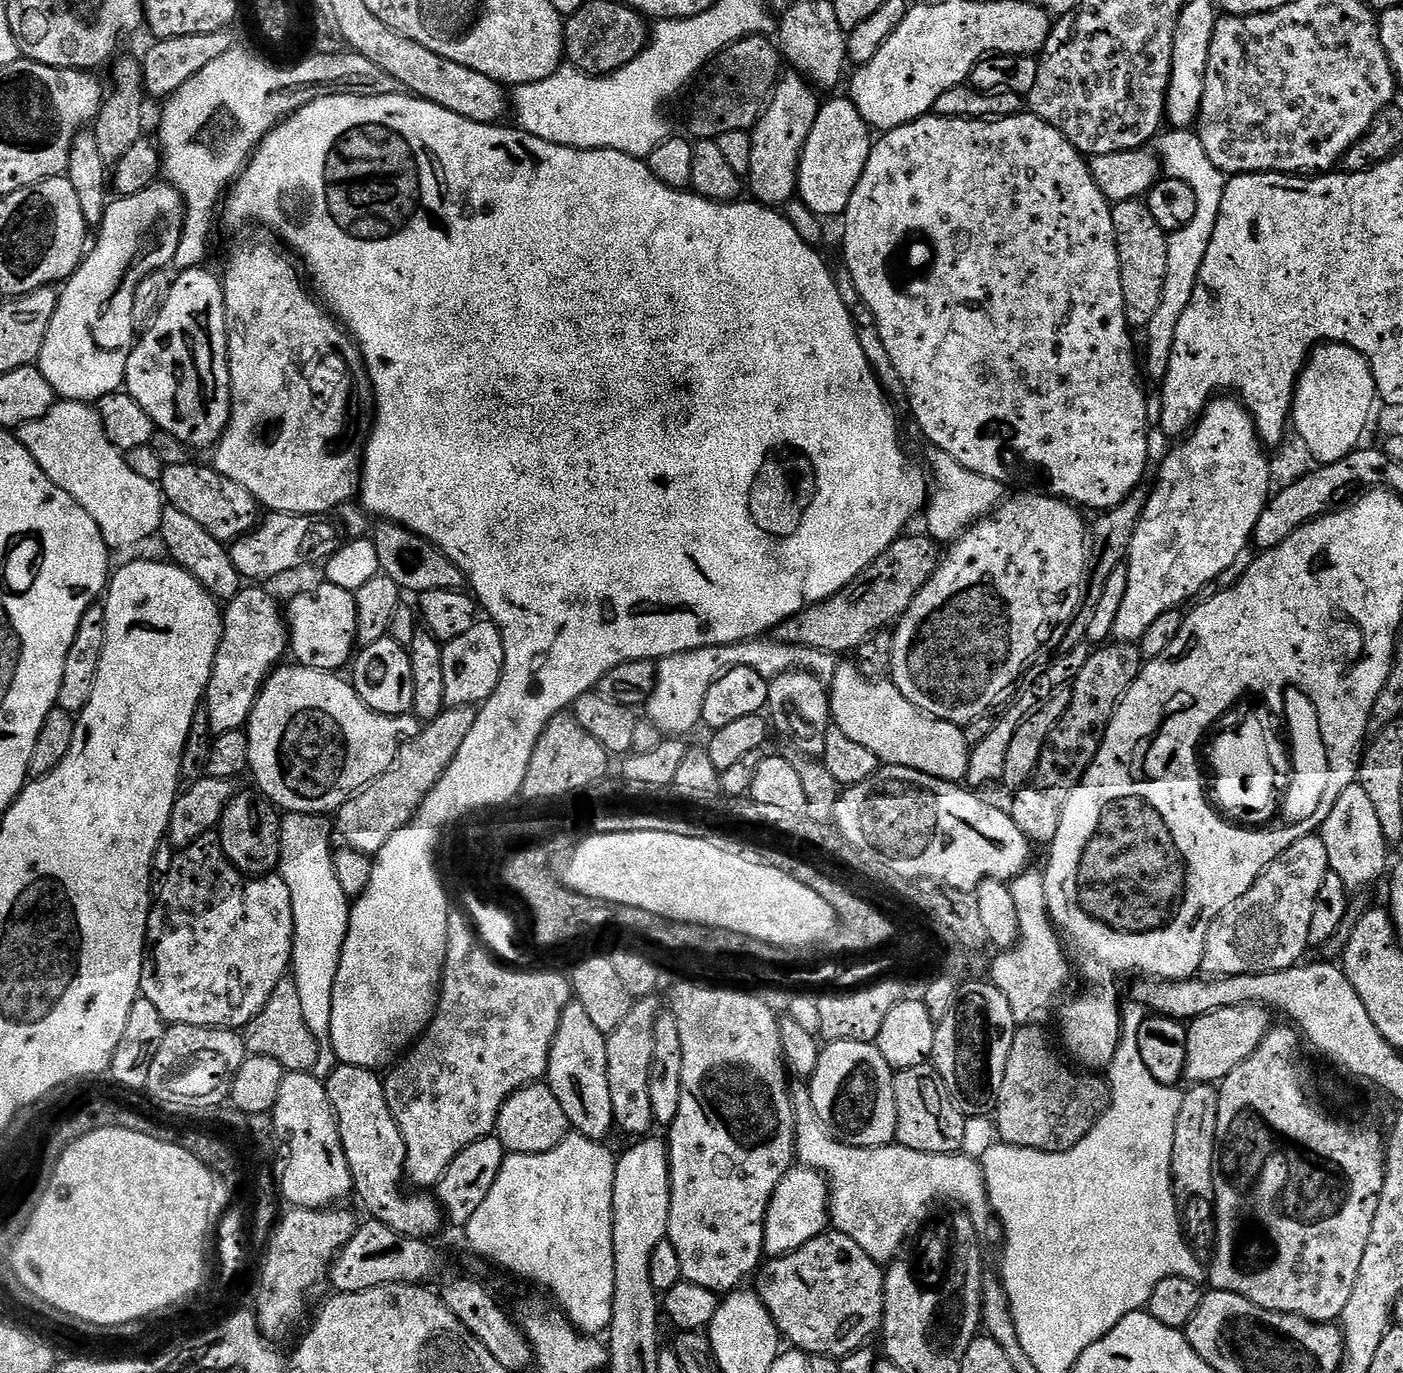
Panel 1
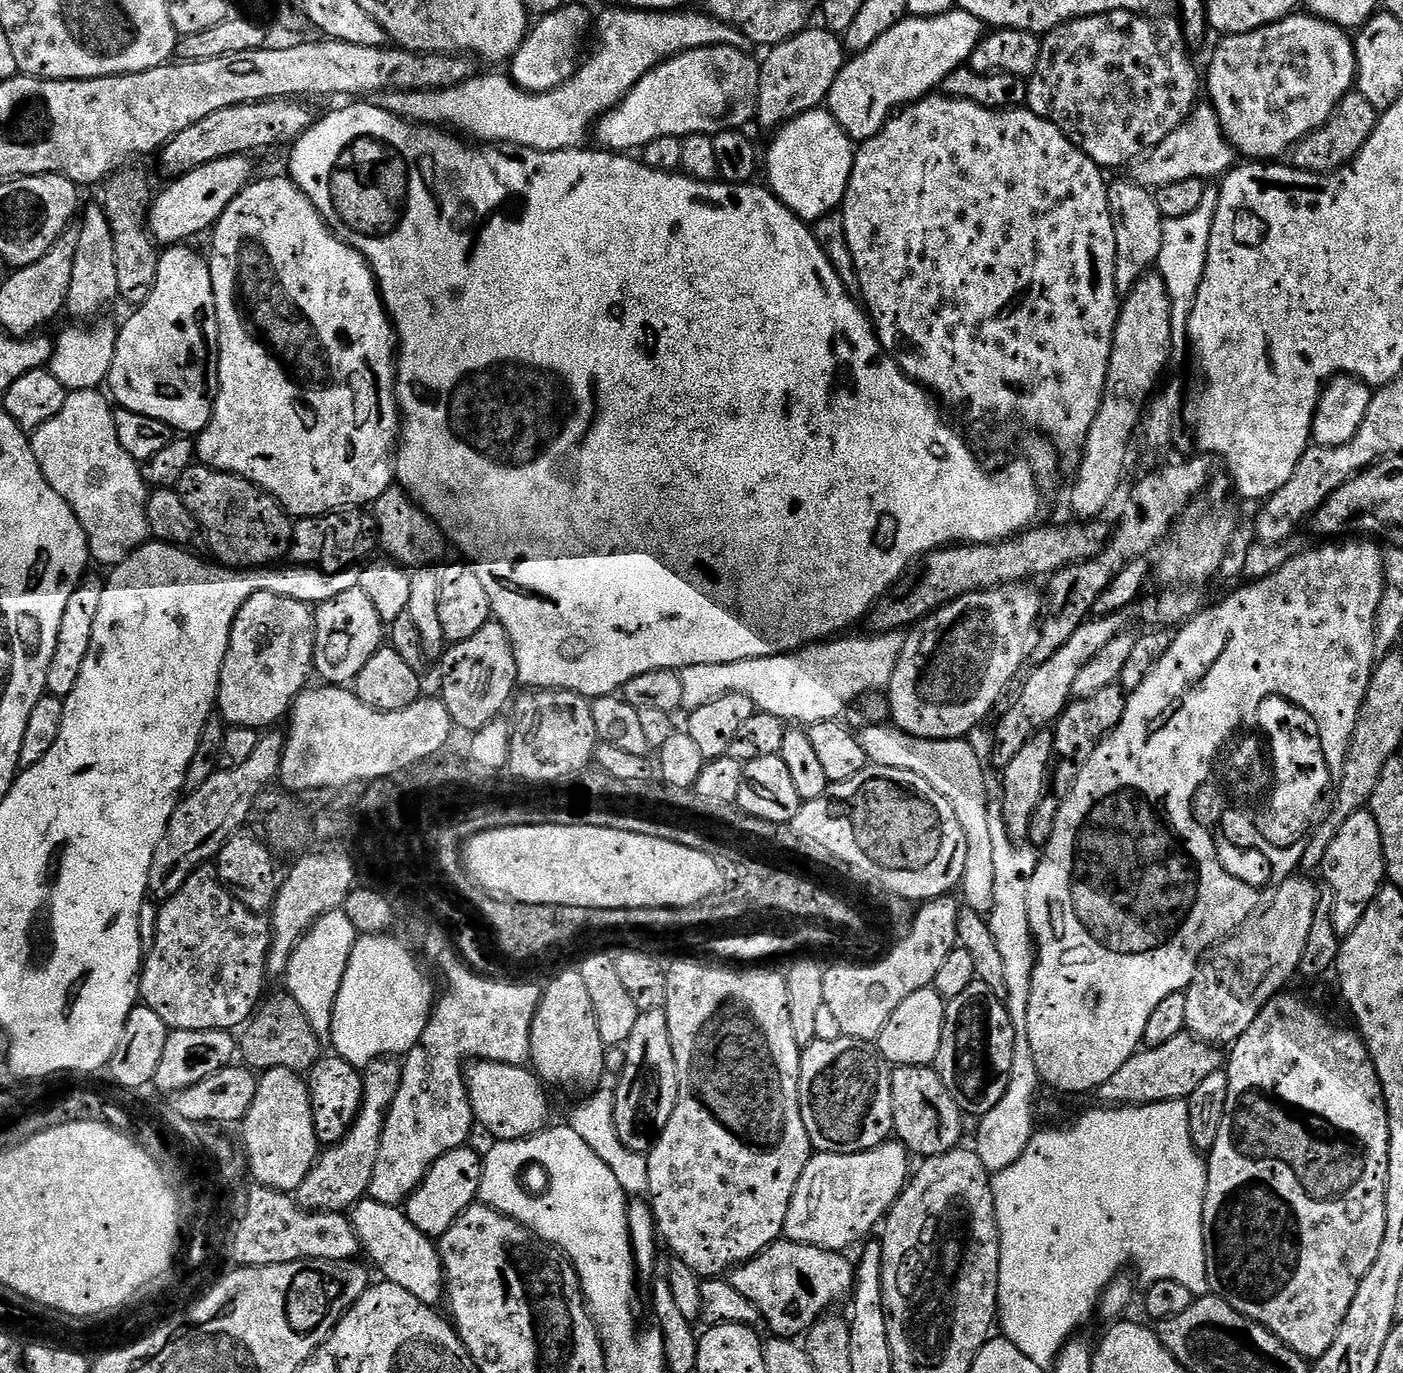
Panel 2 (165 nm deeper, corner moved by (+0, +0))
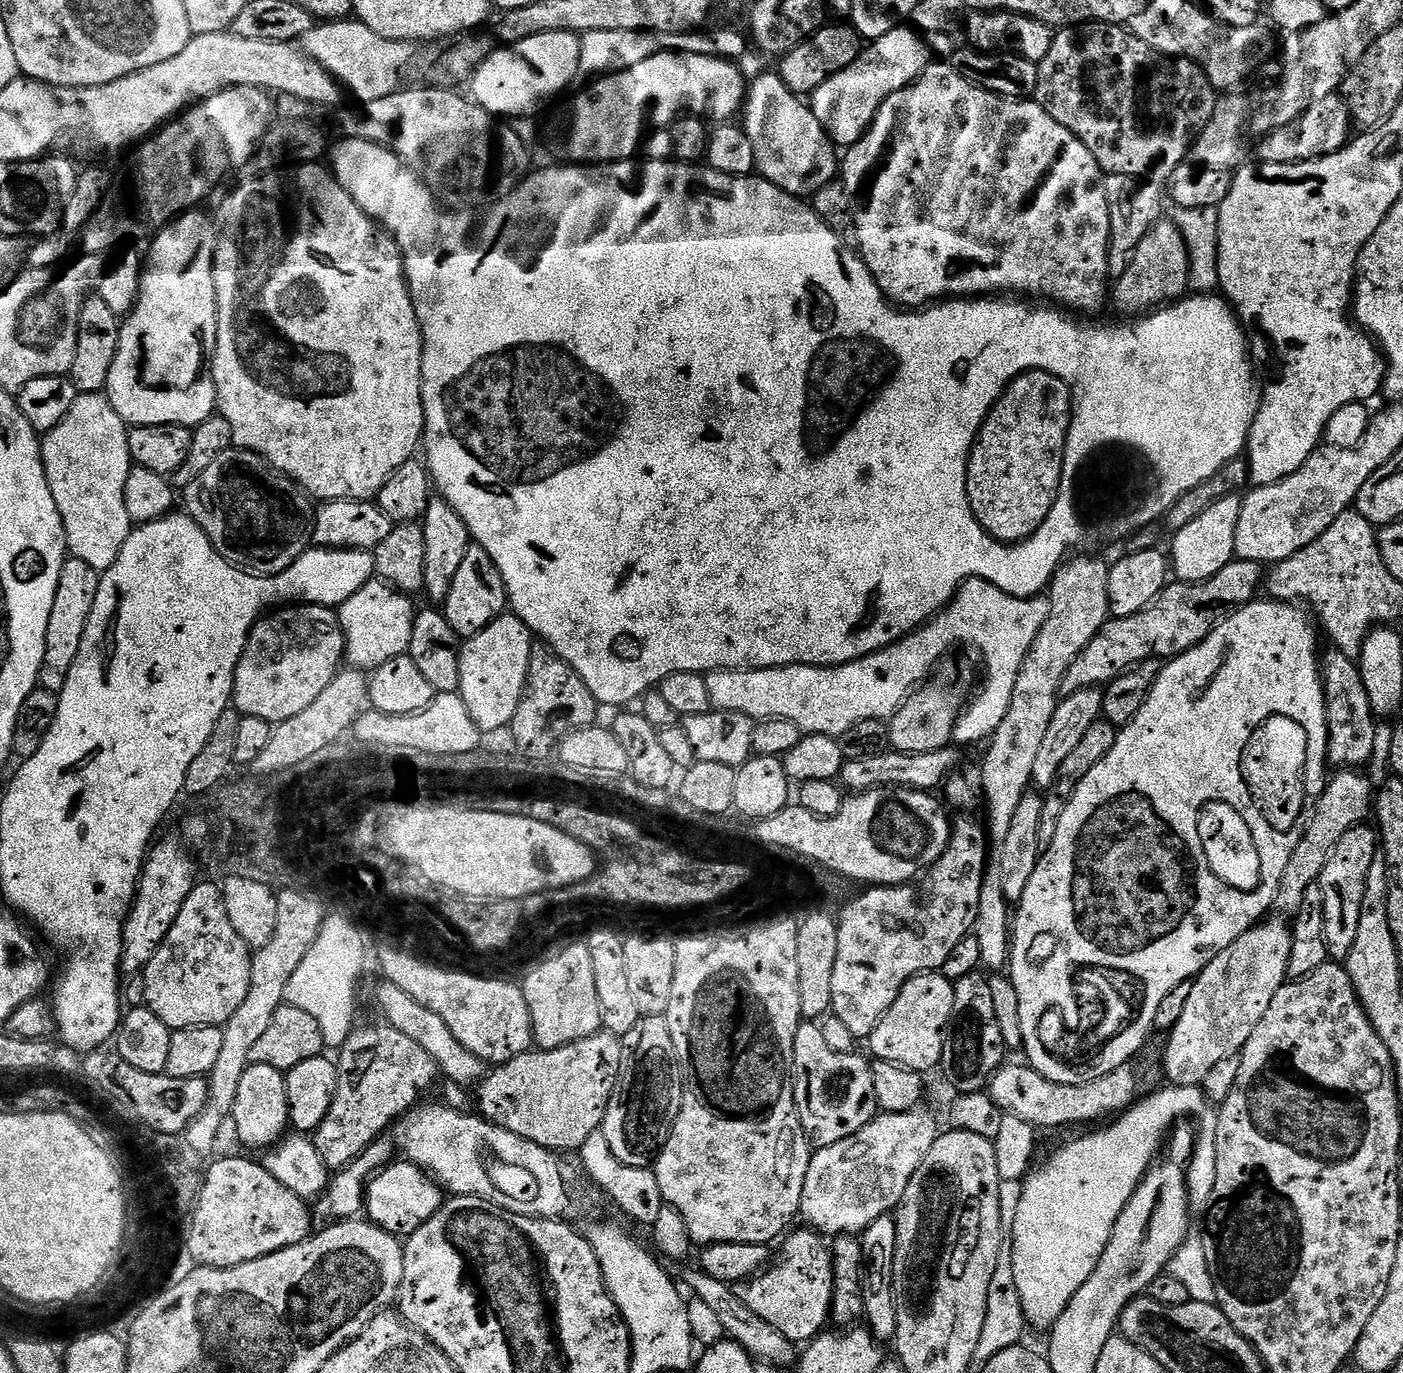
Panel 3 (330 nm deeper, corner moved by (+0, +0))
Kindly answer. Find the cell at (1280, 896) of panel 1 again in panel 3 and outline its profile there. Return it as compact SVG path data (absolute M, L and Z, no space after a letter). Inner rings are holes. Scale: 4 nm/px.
M1265 919L1226 946L1191 981L1190 999L1182 1010L1182 1018L1166 1036L1164 1072L1169 1085L1203 1085L1206 1074L1217 1062L1244 1051L1254 1026L1262 1022L1262 1014L1274 1002L1274 994L1288 980L1292 945L1291 927L1272 919Z

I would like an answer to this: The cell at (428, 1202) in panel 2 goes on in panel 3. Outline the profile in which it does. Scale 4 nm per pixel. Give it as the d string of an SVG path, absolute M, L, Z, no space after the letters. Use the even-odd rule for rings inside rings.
M393 1162L387 1168L381 1168L368 1182L364 1192L364 1212L371 1223L391 1236L407 1238L418 1230L443 1206L446 1196L439 1184L424 1172L417 1164Z

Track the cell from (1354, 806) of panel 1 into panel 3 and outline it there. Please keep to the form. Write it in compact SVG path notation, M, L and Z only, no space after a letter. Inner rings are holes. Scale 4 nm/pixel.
M1372 826L1351 828L1346 830L1346 834L1342 834L1338 846L1334 846L1334 854L1330 854L1330 862L1326 862L1326 870L1322 870L1318 883L1322 886L1322 906L1326 914L1328 955L1333 961L1347 961L1350 950L1354 946L1354 938L1358 935L1358 922L1362 918L1362 898L1366 898L1366 878L1370 878L1370 866L1374 866L1374 858L1377 854L1377 829Z

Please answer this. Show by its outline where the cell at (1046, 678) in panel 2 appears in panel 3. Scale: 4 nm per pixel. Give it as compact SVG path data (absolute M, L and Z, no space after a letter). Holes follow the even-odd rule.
M1233 560L1214 578L1204 580L1201 584L1169 583L1162 590L1160 599L1151 608L1142 610L1126 618L1112 618L1104 628L1082 650L1080 657L1066 670L1066 678L1062 678L1061 697L1074 694L1083 688L1100 688L1117 680L1129 668L1143 664L1146 660L1167 661L1174 656L1181 656L1194 646L1198 646L1209 636L1221 622L1246 604L1257 599L1265 569L1258 562L1249 560Z

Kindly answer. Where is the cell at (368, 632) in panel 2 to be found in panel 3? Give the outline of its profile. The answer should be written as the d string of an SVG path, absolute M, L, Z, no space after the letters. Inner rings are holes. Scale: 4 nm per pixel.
M374 578L366 582L358 594L339 605L338 615L344 631L344 655L353 669L371 670L382 666L382 662L390 662L390 658L407 653L418 611L417 605L412 605L412 600L411 595L399 592L385 580Z

